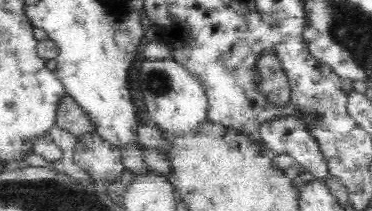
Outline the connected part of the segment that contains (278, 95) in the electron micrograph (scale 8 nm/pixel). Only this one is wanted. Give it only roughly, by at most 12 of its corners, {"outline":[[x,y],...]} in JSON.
{"outline":[[272,54],[259,61],[263,92],[278,105],[288,101],[288,82]]}

